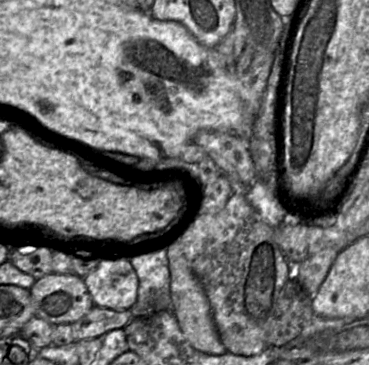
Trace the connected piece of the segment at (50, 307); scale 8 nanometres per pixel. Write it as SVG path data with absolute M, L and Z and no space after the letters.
M76 274L45 275L29 290L35 316L52 325L72 324L95 306L84 279Z

